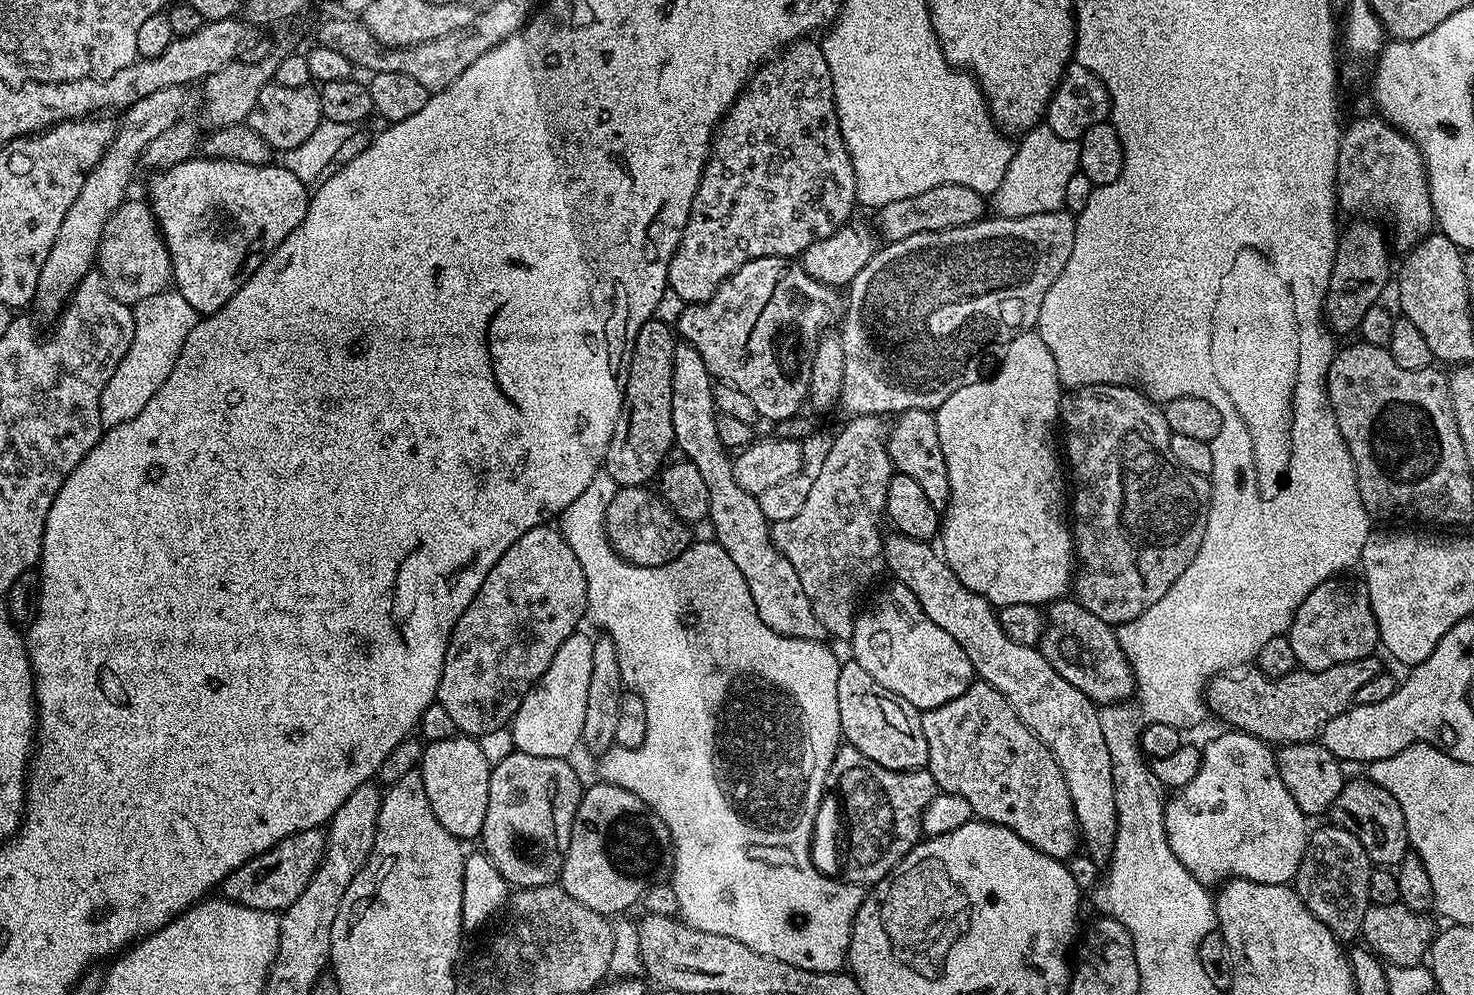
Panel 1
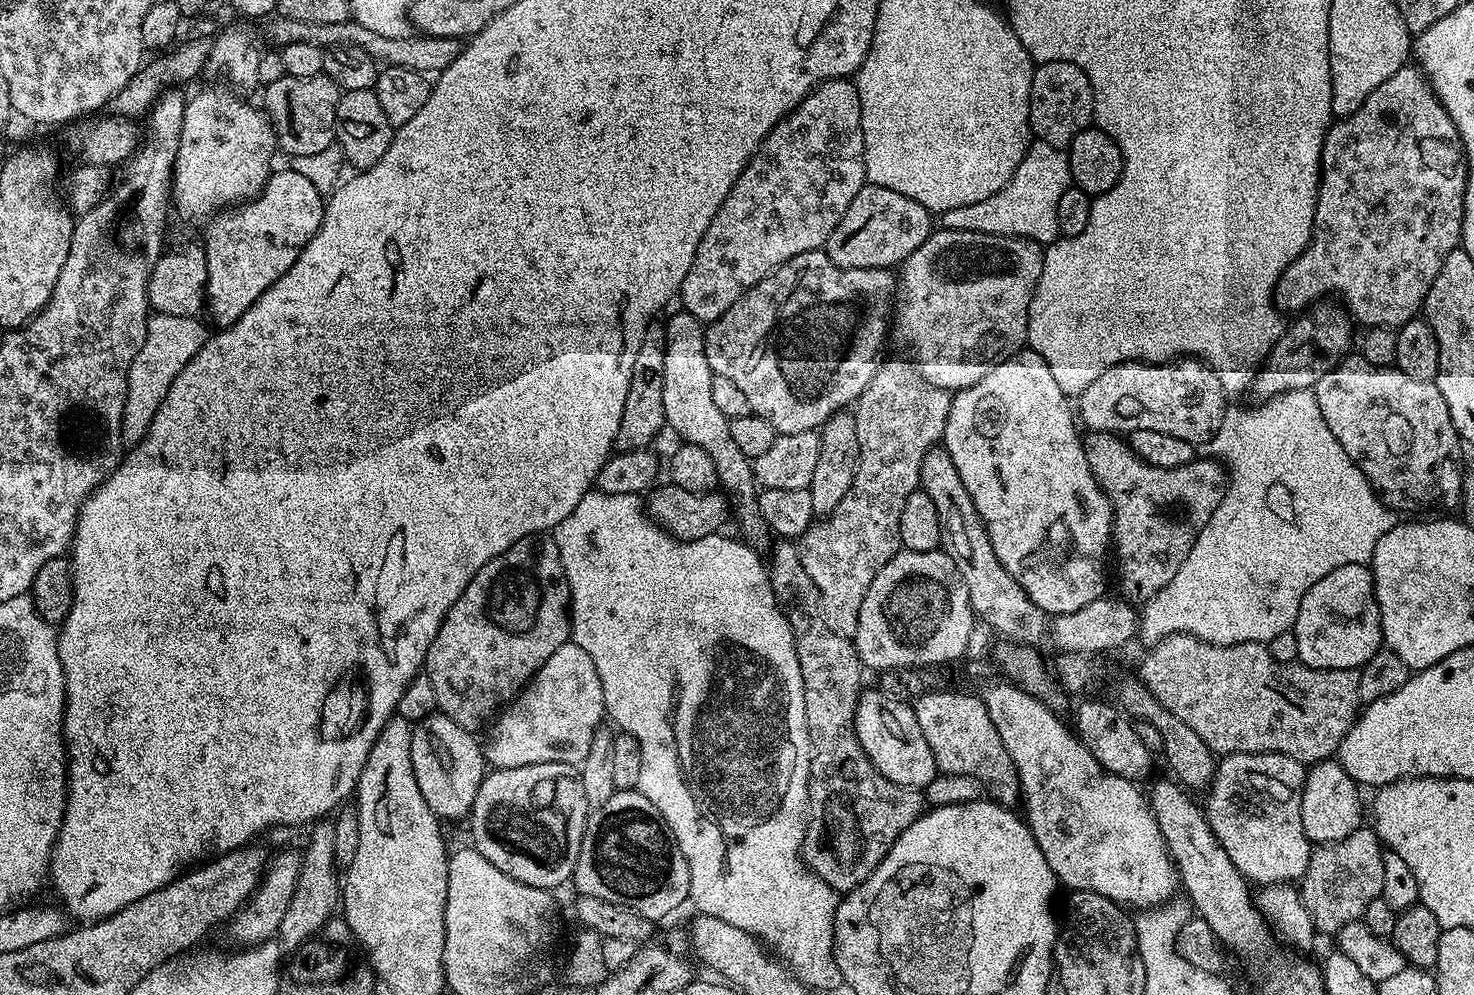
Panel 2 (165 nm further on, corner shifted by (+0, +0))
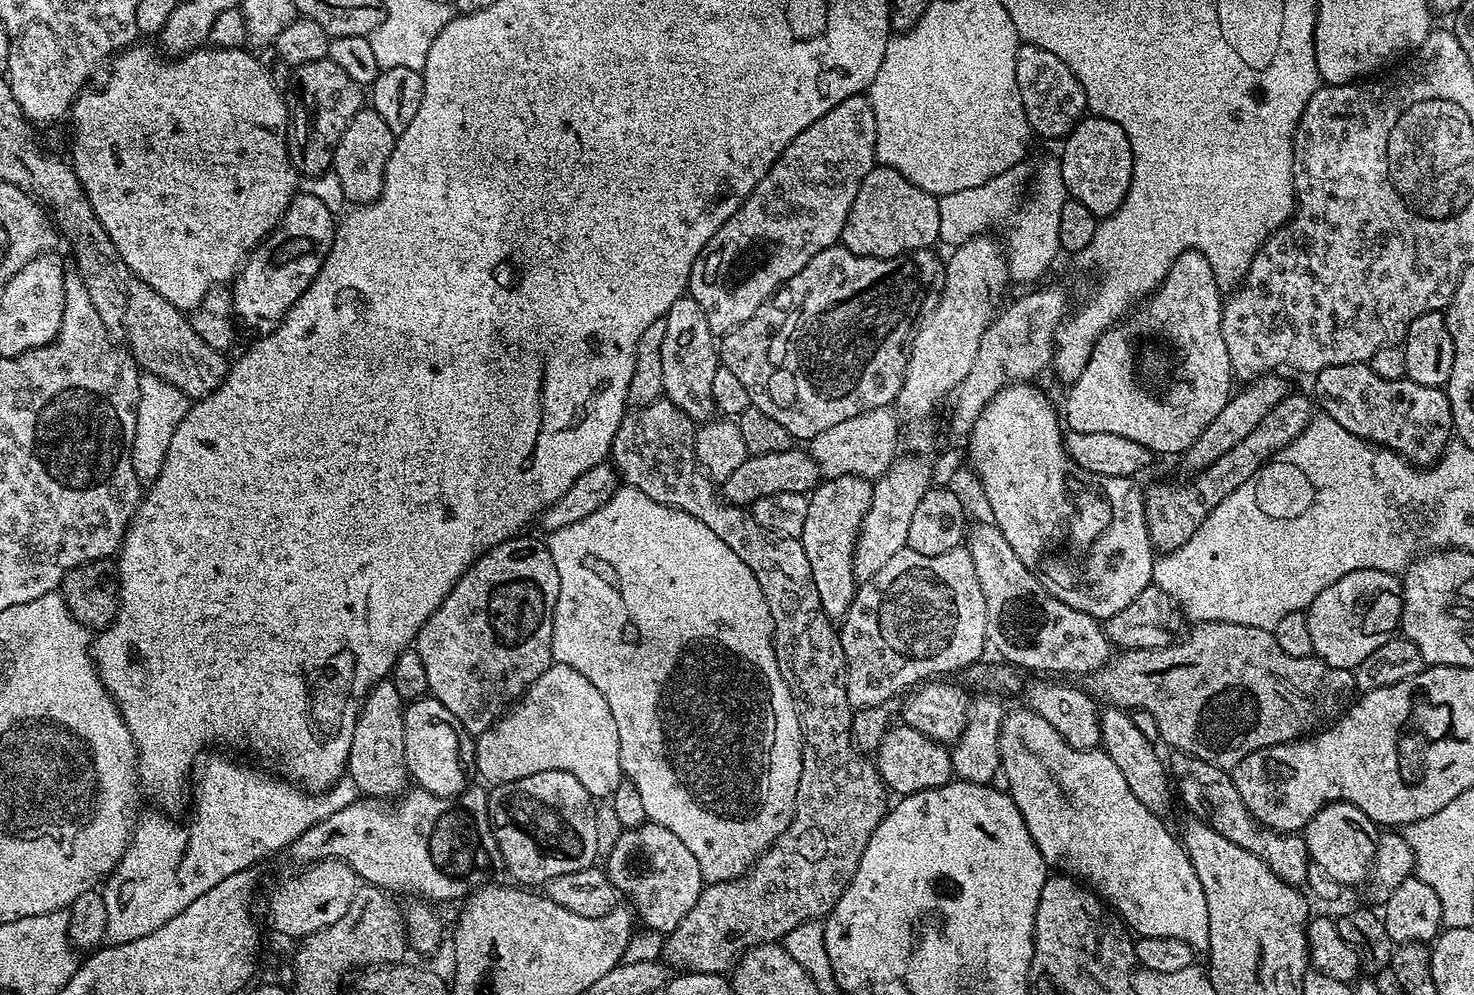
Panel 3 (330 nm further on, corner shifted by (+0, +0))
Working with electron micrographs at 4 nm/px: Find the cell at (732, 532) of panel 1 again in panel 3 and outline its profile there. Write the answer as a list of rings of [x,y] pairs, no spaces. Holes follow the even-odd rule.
[[[685,294],[670,306],[666,322],[666,338],[662,338],[662,382],[664,396],[678,406],[678,410],[685,412],[693,422],[707,422],[713,419],[716,407],[714,406],[714,370],[718,367],[718,340],[712,335],[710,322],[706,322],[706,314],[698,302],[694,302],[691,295]]]

